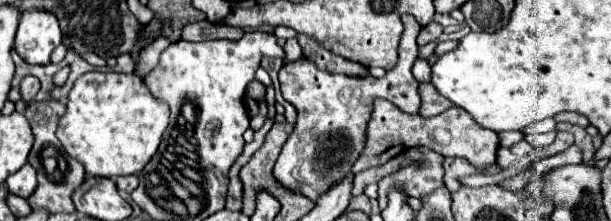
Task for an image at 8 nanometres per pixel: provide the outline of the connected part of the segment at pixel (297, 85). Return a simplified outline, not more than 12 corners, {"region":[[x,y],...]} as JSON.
{"region":[[403,16],[383,78],[307,58],[279,70],[297,110],[273,168],[315,204],[365,148],[375,98],[419,114],[411,68],[421,26]]}

